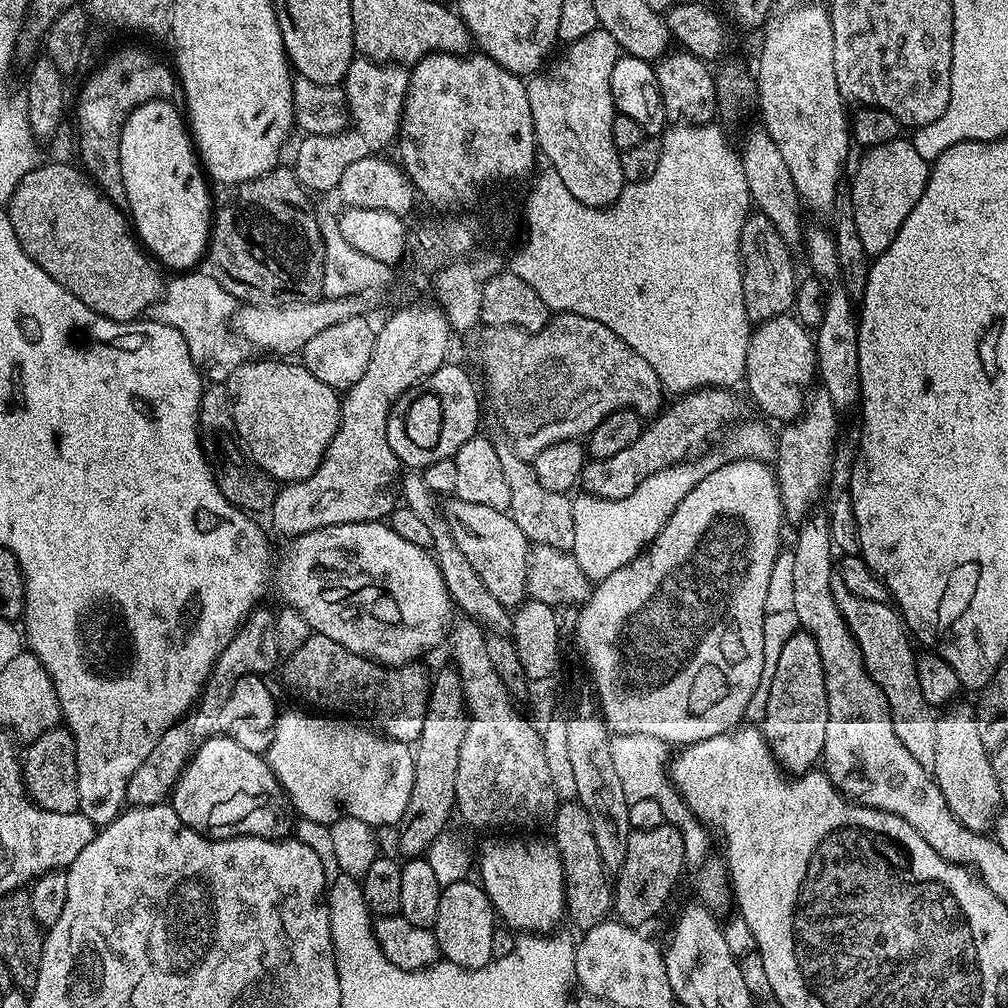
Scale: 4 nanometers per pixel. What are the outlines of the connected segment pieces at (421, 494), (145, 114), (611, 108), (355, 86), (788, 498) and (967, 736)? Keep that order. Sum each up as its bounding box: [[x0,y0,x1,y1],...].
[[398,470,512,633],[122,99,214,270],[527,26,626,208],[294,59,409,193],[774,386,838,526],[930,703,1001,834]]

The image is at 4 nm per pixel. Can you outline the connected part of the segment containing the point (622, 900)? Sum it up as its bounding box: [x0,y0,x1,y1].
[613,822,687,927]

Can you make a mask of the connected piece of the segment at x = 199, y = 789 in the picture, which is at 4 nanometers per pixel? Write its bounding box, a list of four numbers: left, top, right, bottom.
[170,734,294,840]

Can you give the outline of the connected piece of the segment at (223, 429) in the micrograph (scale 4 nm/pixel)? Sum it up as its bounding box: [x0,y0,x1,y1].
[198,382,278,514]

